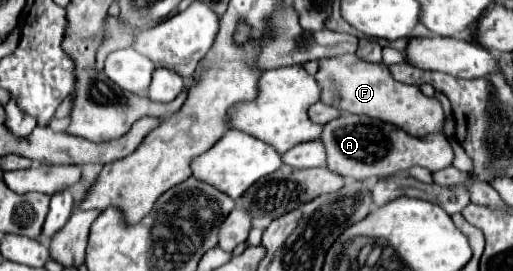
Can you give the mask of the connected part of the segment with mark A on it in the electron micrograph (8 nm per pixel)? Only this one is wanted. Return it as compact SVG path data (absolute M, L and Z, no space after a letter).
M343 113L343 117L337 117L323 127L321 141L327 149L329 171L351 179L391 177L393 173L409 169L413 165L425 167L429 171L439 171L449 167L453 161L453 149L441 133L439 135L431 133L429 137L419 139L419 137L411 137L401 129L389 131L389 123L379 123L377 119L371 119L367 115L359 117L359 115Z

